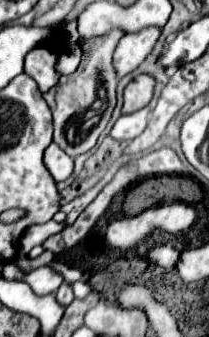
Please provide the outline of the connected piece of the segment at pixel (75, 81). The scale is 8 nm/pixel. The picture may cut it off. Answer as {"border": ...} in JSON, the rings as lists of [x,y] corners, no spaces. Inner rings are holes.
{"border":[[[110,30],[104,36],[94,36],[94,38],[86,40],[82,44],[82,62],[80,62],[78,70],[66,78],[60,78],[58,84],[44,94],[44,100],[48,102],[52,116],[54,116],[54,142],[58,146],[62,146],[62,150],[66,150],[66,154],[70,154],[70,156],[78,156],[78,154],[88,152],[96,144],[98,136],[102,134],[102,130],[106,128],[106,124],[110,120],[110,114],[114,108],[116,84],[118,84],[116,70],[112,64],[112,54],[114,54],[114,48],[122,36],[124,36],[122,30]],[[98,80],[102,80],[102,84],[106,86],[108,100],[110,100],[110,106],[104,108],[102,114],[90,110],[92,104],[98,100],[98,96],[96,96],[96,90],[100,86]]]}

